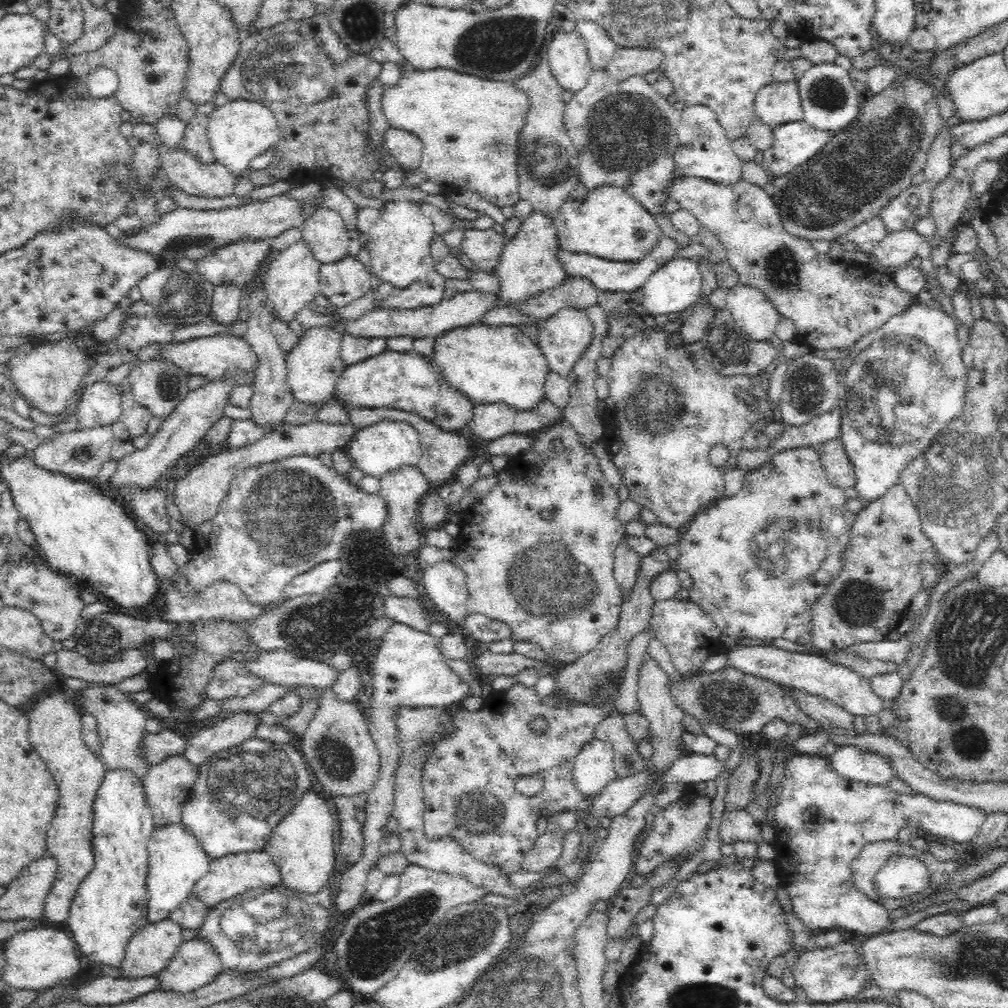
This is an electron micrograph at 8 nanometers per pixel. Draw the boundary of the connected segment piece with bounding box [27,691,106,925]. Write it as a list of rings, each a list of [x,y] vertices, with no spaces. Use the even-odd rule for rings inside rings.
[[[56,691],[40,697],[27,714],[29,718],[28,737],[34,750],[52,772],[60,788],[56,816],[46,834],[48,854],[56,860],[58,869],[52,888],[44,900],[43,920],[49,925],[64,922],[76,896],[76,890],[86,874],[95,866],[92,854],[92,814],[96,792],[104,778],[106,765],[83,741],[81,736],[81,714],[69,694]]]

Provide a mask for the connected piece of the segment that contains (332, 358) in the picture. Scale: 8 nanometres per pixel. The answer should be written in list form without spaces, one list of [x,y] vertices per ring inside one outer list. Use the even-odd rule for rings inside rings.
[[[314,327],[304,330],[297,345],[286,354],[287,383],[294,401],[306,404],[320,404],[335,392],[335,384],[346,370],[346,364],[340,356],[343,336],[332,327]]]

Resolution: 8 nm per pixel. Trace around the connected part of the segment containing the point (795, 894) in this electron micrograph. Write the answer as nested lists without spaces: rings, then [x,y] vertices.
[[[789,754],[784,765],[784,779],[773,813],[774,829],[777,833],[774,844],[777,854],[774,863],[779,886],[788,890],[792,900],[793,914],[814,932],[820,928],[827,931],[841,930],[849,935],[876,935],[888,928],[888,911],[860,892],[852,880],[850,864],[866,844],[882,840],[897,841],[900,828],[922,830],[923,835],[942,836],[954,843],[967,843],[978,834],[986,818],[984,811],[976,807],[940,801],[920,792],[912,795],[900,794],[889,786],[867,785],[848,780],[832,770],[823,755]]]

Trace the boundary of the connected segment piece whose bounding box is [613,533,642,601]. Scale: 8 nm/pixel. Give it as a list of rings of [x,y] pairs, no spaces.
[[[628,534],[618,542],[615,550],[615,565],[613,575],[620,584],[620,589],[624,591],[624,599],[629,600],[632,588],[637,581],[637,572],[640,568],[640,556],[627,544]]]

